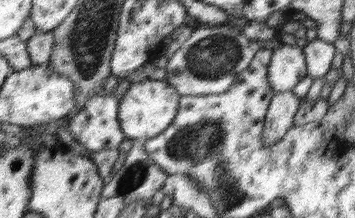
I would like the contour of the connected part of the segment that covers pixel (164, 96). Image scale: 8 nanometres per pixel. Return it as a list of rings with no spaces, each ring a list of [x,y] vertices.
[[[147,79],[132,84],[121,98],[117,111],[120,128],[124,137],[129,140],[137,138],[147,140],[165,131],[174,120],[180,96],[180,93],[177,93],[177,90],[172,85],[169,85],[165,79]]]

